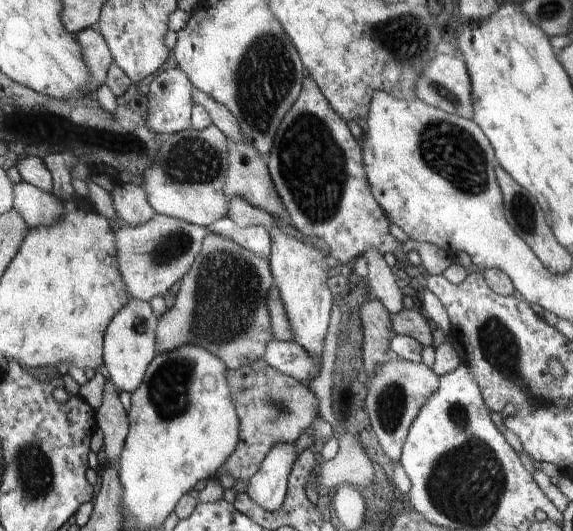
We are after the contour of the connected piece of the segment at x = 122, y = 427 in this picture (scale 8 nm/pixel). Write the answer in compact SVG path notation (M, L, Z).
M107 381L104 386L101 406L95 413L96 428L104 434L107 459L118 468L118 460L128 435L128 413L123 409L117 387Z

